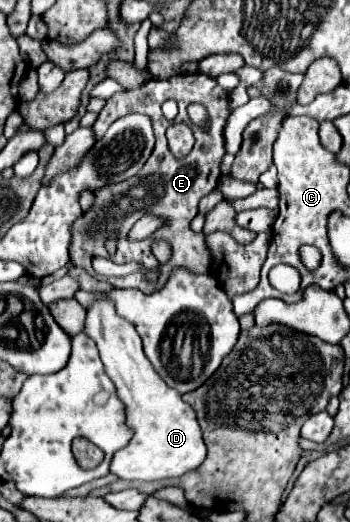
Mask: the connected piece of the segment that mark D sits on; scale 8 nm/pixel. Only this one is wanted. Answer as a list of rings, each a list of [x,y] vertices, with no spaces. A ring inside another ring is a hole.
[[[96,301],[88,307],[86,329],[100,351],[106,375],[116,385],[118,399],[126,407],[126,425],[134,431],[130,443],[114,453],[110,473],[124,481],[160,481],[174,479],[196,469],[206,457],[206,445],[194,409],[182,401],[182,395],[168,387],[150,365],[142,351],[136,329],[122,319],[110,301]]]

